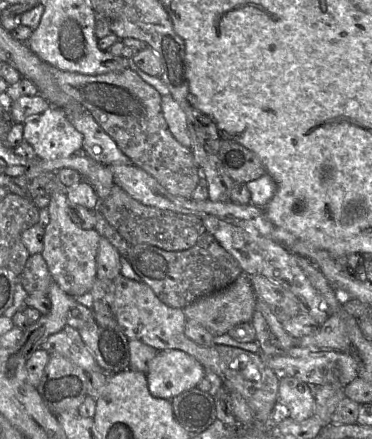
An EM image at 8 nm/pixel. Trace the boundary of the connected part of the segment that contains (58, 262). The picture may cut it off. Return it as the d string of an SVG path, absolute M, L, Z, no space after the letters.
M61 189L50 196L50 222L45 229L42 255L53 280L69 295L79 297L91 293L97 278L97 252L101 235L93 229L83 229L70 217L70 203Z

